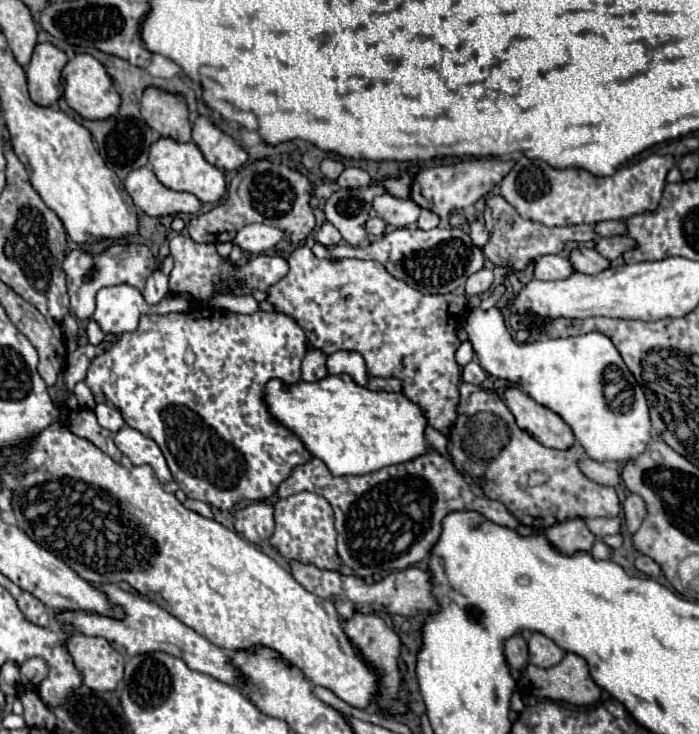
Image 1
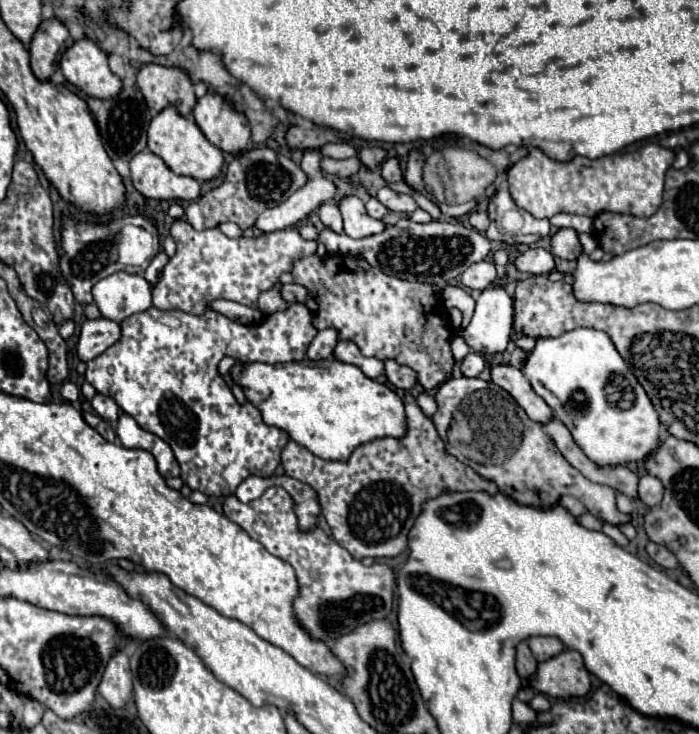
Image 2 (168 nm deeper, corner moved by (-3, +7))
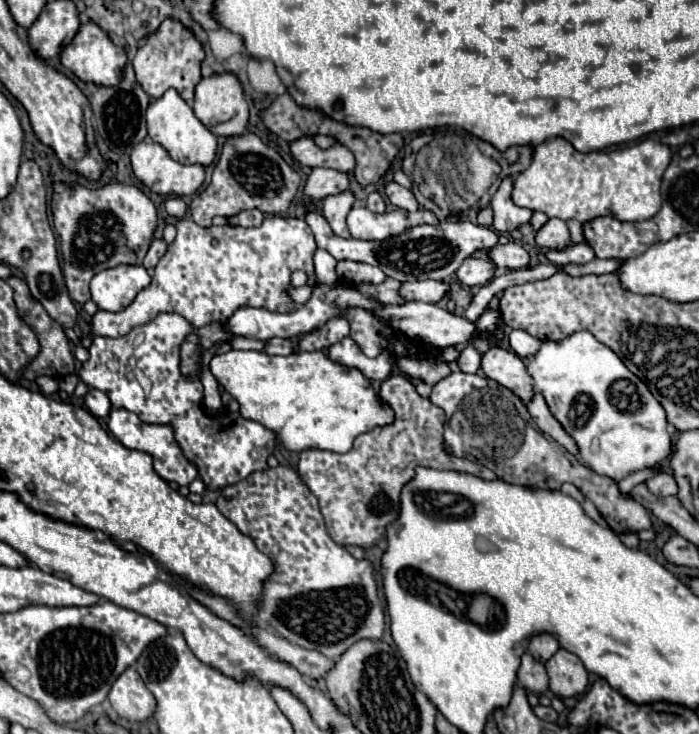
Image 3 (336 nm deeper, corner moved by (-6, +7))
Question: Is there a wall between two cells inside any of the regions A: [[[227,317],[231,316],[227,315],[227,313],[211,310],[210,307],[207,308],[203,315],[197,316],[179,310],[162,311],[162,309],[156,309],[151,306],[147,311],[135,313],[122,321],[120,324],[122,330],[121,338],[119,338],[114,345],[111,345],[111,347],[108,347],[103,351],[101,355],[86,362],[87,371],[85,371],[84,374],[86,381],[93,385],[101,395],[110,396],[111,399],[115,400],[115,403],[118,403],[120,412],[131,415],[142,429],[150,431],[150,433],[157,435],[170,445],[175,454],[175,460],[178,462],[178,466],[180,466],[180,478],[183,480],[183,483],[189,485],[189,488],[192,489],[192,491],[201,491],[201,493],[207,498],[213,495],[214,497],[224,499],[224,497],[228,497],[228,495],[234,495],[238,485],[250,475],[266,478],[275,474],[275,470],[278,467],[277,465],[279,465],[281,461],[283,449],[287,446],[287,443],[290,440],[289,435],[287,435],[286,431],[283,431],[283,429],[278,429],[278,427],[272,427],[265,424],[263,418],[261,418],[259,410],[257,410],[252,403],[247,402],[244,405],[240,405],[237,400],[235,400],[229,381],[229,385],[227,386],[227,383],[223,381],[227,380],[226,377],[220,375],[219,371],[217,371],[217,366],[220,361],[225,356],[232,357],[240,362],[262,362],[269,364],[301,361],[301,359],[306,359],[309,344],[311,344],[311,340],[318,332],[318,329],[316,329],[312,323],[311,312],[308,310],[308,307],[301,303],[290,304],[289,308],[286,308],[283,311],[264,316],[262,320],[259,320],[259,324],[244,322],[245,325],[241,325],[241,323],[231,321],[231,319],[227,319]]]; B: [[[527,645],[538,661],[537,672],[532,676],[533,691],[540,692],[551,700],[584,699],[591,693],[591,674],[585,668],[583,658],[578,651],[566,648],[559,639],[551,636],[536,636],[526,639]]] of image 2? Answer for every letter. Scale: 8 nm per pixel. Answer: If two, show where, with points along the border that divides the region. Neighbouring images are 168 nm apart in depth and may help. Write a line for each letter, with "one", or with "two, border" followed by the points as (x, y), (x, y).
A: one
B: two, border (564, 646), (557, 654), (538, 662)

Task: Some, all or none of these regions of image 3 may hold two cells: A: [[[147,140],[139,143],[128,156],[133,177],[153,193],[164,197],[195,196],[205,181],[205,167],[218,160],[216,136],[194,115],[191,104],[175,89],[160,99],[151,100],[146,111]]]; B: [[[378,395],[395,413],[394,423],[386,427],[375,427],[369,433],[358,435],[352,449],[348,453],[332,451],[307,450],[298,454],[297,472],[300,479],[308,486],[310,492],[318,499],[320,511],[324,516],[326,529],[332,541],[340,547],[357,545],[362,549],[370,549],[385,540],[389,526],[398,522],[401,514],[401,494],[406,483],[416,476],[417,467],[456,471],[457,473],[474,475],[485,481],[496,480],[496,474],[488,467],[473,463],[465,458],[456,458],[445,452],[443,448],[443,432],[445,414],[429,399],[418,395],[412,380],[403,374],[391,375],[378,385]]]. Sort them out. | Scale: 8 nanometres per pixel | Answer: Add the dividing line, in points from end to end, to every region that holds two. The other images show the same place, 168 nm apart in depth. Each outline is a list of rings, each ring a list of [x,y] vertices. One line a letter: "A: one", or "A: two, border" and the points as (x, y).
A: two, border (147, 139), (157, 142), (177, 162), (197, 164), (204, 167)
B: one

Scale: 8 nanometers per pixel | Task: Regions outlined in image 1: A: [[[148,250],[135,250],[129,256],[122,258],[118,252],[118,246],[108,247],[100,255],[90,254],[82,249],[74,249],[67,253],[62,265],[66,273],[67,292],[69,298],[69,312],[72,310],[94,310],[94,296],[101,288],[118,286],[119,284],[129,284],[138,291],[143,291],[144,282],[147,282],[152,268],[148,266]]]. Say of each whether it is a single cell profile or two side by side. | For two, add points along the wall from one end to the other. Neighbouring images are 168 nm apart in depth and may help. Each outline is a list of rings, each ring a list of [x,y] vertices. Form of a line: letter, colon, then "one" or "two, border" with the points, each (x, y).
A: one

